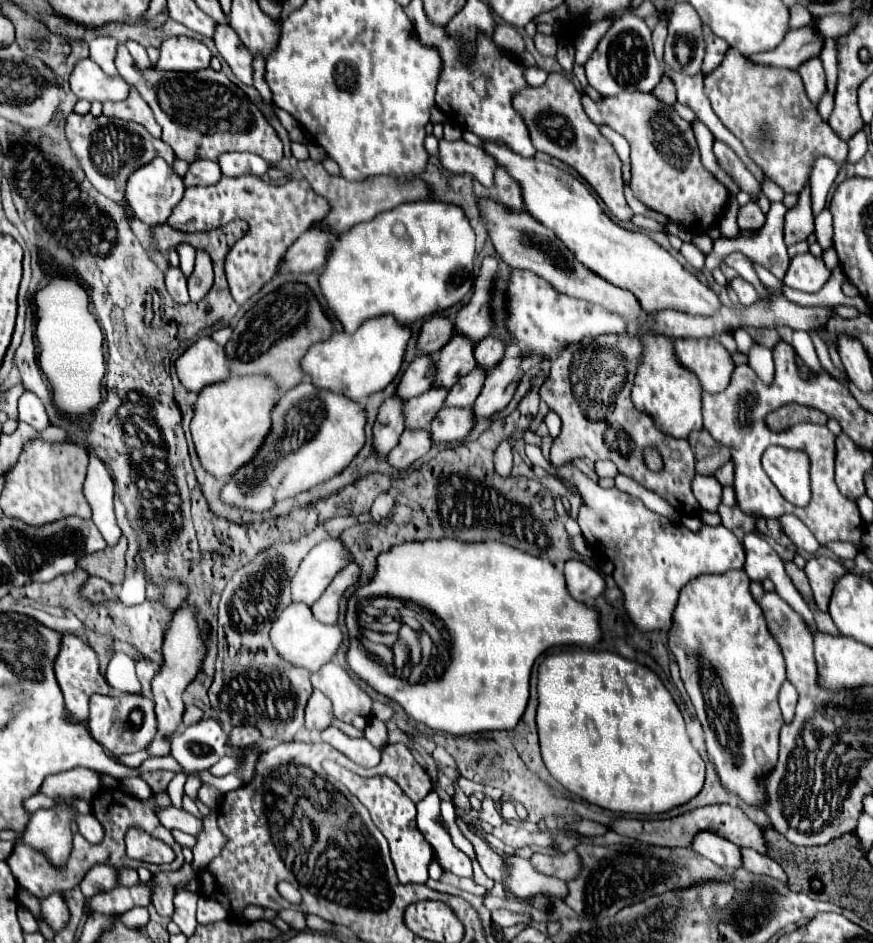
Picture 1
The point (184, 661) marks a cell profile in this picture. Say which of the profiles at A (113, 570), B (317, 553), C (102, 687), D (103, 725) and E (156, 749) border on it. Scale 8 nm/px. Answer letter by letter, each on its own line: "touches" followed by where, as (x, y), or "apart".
A: apart
B: apart
C: apart
D: touches (153, 703)
E: touches (163, 737)

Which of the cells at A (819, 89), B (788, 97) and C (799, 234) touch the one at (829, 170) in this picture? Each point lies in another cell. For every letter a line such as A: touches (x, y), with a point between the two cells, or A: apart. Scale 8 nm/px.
A: apart
B: touches (821, 157)
C: touches (810, 200)

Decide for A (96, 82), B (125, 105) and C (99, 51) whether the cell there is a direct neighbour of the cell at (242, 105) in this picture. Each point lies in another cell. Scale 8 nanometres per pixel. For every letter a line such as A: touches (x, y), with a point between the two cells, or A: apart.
A: touches (124, 79)
B: touches (150, 108)
C: touches (114, 59)

